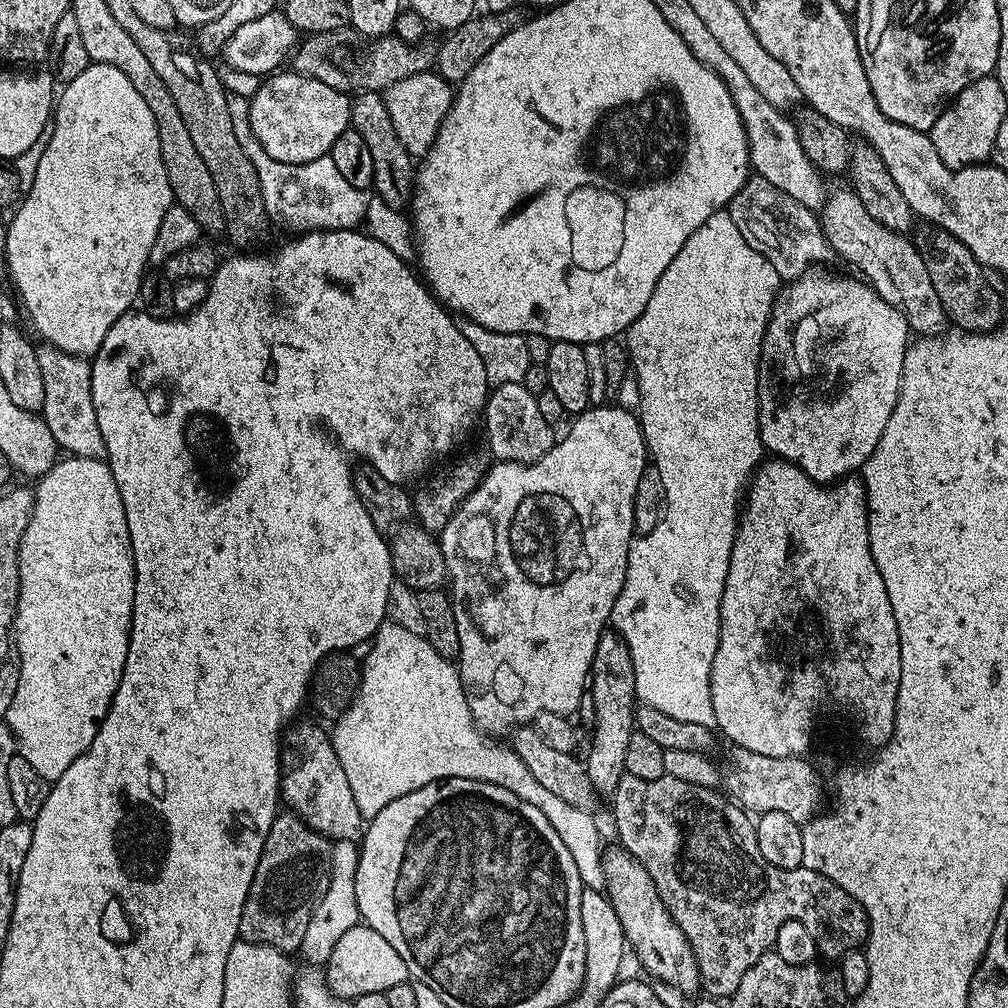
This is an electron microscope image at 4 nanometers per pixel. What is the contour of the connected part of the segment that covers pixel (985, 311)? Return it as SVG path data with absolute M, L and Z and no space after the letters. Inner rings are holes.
M928 230L924 236L924 246L922 244L922 255L926 262L926 270L930 274L930 282L934 282L934 291L942 302L944 311L948 314L948 319L954 325L957 324L959 331L964 334L991 334L1001 327L1000 319L1004 316L1004 300L996 293L996 288L987 280L985 269L976 261L974 254L966 245L958 242L956 238L948 232L939 230Z

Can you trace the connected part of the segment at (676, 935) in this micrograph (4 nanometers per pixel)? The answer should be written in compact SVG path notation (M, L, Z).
M618 853L618 856L609 857L609 871L620 878L616 884L607 887L607 897L614 907L620 921L623 921L624 931L627 939L636 946L636 952L644 959L644 964L652 972L657 972L661 981L679 985L680 975L684 968L691 969L694 961L692 948L686 942L680 927L673 922L673 918L665 910L657 888L640 863L633 861L625 853Z

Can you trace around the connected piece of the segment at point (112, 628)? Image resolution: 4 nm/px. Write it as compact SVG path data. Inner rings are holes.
M65 455L57 459L51 470L39 477L35 485L36 501L32 507L32 517L26 528L26 534L20 543L20 593L16 607L16 623L14 625L14 643L16 655L20 657L20 677L18 690L14 690L14 702L10 702L10 710L6 717L8 729L16 735L18 752L42 774L42 778L55 782L66 774L66 769L74 758L78 758L94 740L96 727L108 712L108 703L112 701L114 690L122 678L122 670L126 666L126 650L128 649L128 630L132 627L132 611L134 610L134 558L130 530L126 526L126 512L122 506L122 498L118 494L118 486L114 476L103 459L94 456Z

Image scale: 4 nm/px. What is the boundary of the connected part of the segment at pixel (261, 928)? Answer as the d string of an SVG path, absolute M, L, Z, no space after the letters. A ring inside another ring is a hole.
M281 811L270 826L262 858L258 858L258 870L254 870L254 882L250 882L250 890L246 894L246 906L242 906L240 923L241 940L249 940L255 944L269 944L284 954L299 949L306 934L306 926L310 924L310 918L318 902L326 894L328 884L334 875L333 869L323 868L319 858L316 857L316 839L318 839L316 829L309 827L299 815L288 812Z

